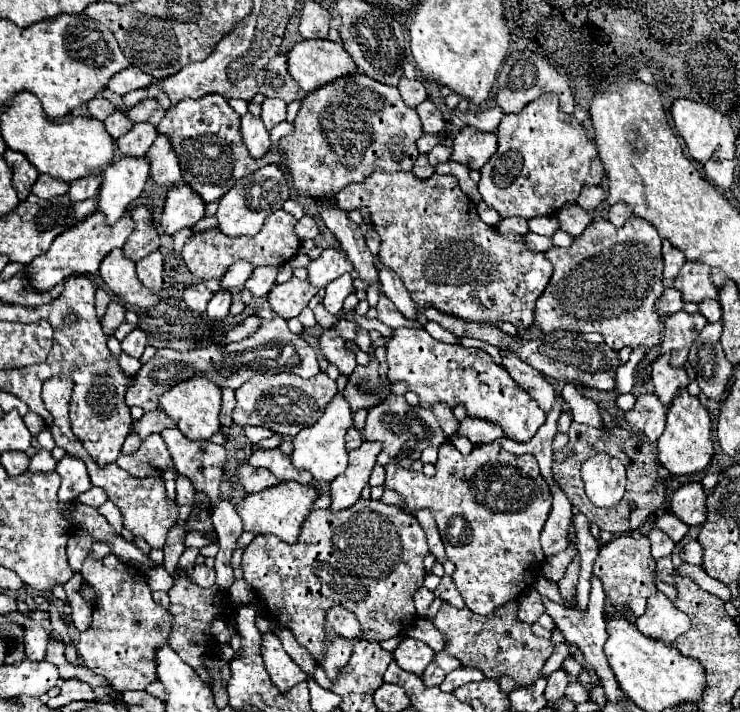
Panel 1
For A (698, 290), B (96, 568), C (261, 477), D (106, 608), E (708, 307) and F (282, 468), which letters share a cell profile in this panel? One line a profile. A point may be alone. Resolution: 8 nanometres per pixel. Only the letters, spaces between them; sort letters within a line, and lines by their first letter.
A
B D
C
E
F

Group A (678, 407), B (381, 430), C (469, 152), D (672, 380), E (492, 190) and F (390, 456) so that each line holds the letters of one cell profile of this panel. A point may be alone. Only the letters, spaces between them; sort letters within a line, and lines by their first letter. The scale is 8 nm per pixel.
A
B F
C
D
E

